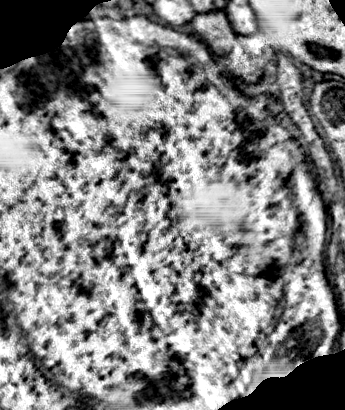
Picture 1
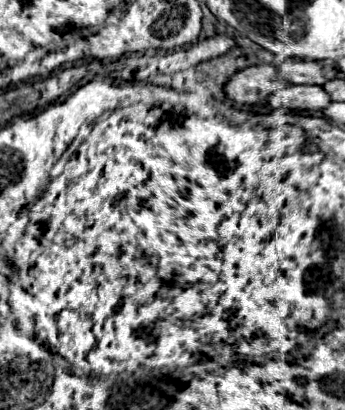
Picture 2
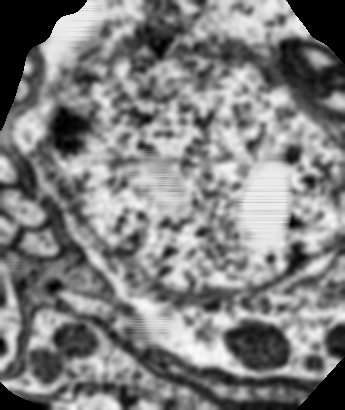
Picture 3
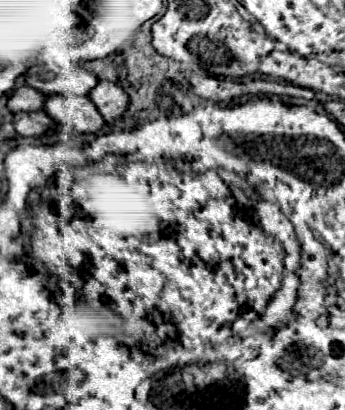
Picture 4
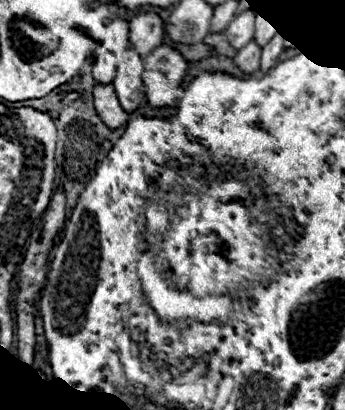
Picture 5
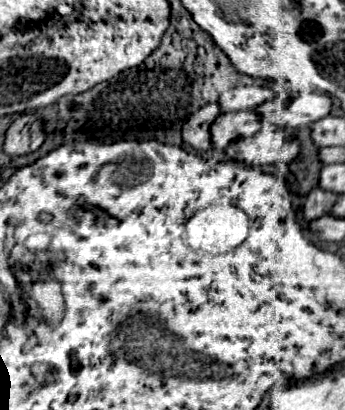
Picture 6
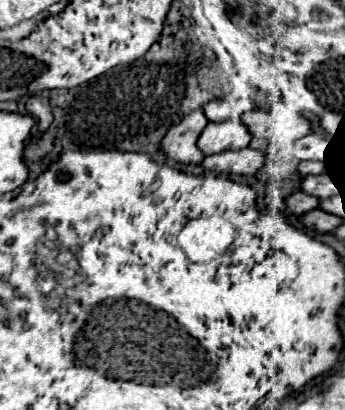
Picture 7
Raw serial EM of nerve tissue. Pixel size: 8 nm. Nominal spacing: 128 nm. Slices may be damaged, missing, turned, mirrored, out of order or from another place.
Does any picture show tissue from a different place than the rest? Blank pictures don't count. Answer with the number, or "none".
none

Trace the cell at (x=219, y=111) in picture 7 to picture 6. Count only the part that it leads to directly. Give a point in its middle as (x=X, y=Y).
(x=246, y=98)

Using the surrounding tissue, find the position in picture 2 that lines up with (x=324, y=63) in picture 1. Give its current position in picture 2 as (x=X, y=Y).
(x=229, y=1)

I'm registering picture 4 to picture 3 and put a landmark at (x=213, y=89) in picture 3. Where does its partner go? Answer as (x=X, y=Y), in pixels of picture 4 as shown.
(x=126, y=319)

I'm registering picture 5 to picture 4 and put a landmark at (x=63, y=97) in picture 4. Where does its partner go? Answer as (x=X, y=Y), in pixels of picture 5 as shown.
(x=119, y=56)

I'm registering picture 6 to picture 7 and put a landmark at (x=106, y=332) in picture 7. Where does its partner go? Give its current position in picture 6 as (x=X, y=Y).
(x=109, y=333)

